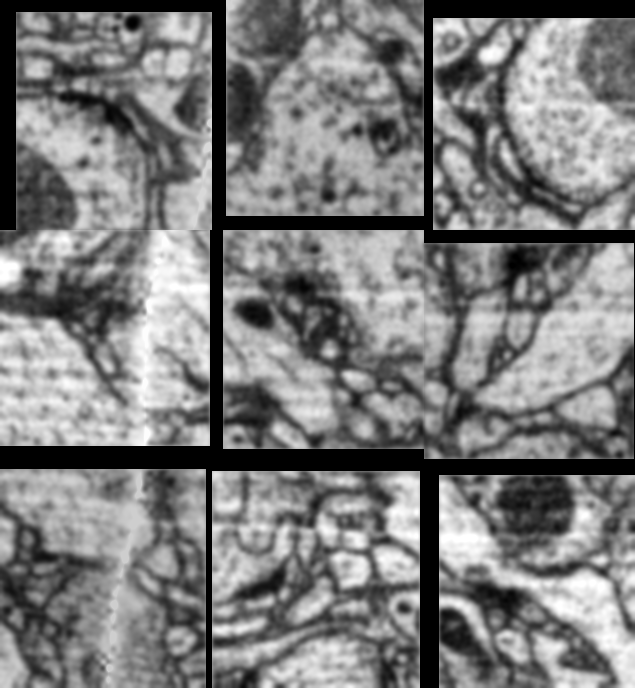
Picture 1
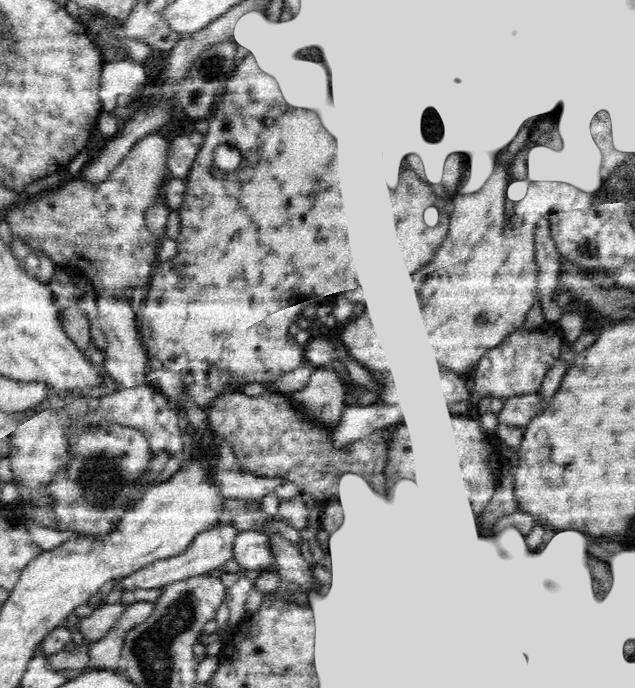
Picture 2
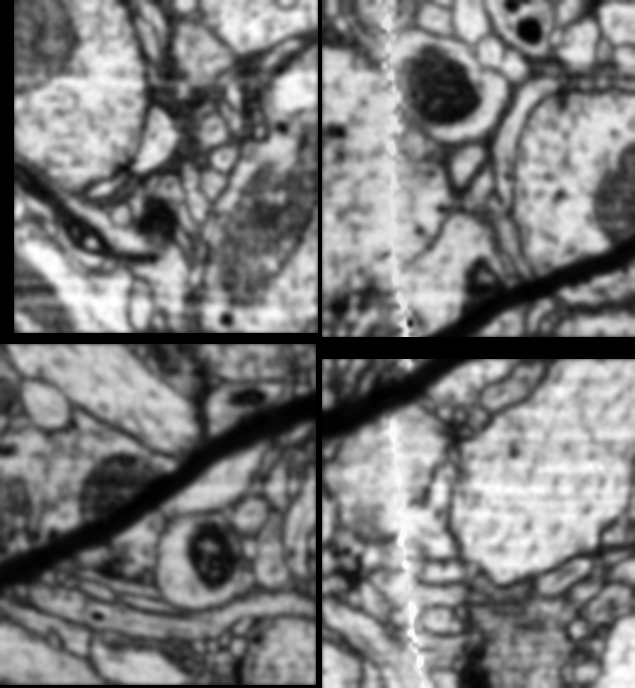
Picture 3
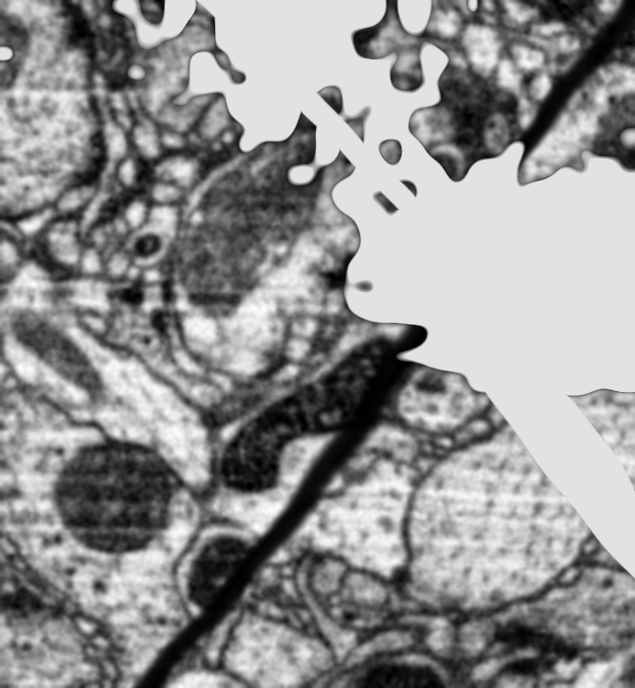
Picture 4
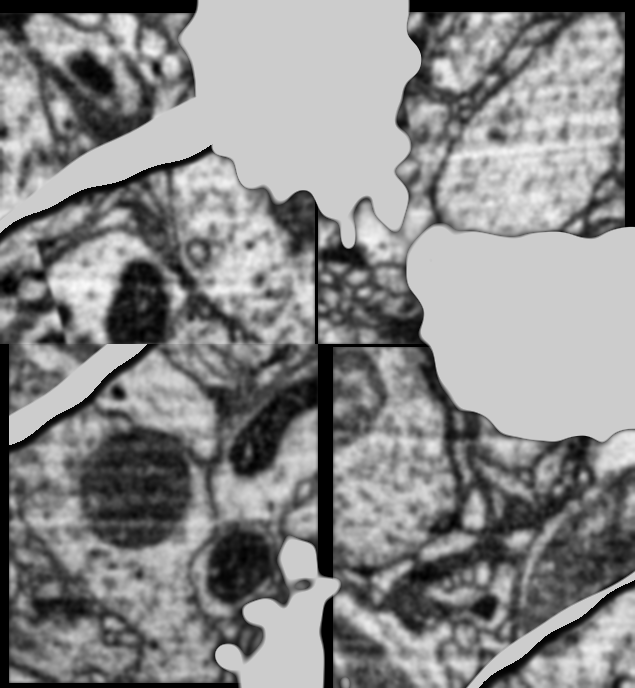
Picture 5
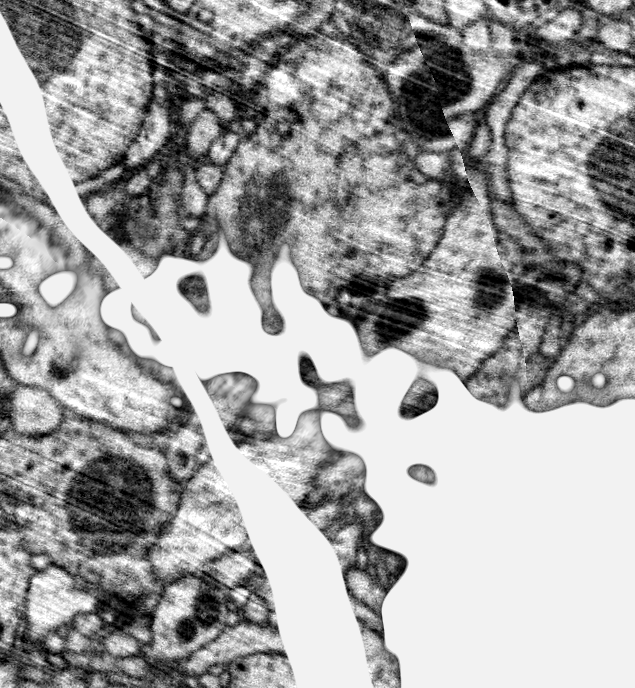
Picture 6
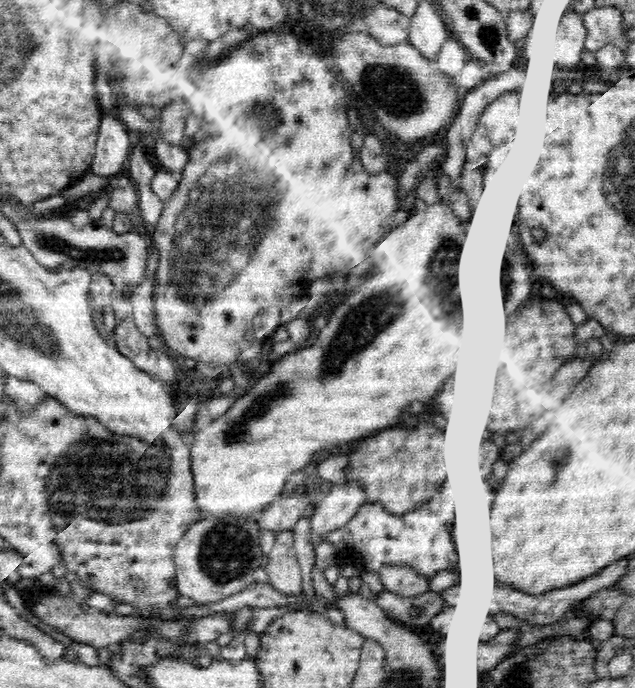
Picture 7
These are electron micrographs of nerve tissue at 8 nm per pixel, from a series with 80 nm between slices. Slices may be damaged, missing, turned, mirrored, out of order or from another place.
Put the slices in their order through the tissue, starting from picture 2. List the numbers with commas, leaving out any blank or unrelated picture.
2, 1, 6, 3, 7, 5, 4

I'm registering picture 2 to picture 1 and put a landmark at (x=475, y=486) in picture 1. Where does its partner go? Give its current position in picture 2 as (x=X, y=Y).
(x=163, y=462)

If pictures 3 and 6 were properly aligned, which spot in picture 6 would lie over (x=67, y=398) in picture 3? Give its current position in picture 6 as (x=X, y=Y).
(x=56, y=402)

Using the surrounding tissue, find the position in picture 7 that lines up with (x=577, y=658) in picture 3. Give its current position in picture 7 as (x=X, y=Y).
(x=608, y=656)

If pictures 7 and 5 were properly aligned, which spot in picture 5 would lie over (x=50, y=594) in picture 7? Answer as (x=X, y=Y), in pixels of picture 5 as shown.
(x=77, y=622)

